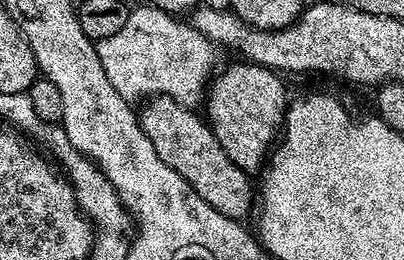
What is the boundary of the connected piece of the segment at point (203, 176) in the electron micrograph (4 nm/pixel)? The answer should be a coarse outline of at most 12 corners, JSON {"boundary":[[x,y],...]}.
{"boundary":[[194,108],[138,110],[153,148],[209,207],[242,222],[252,178]]}

